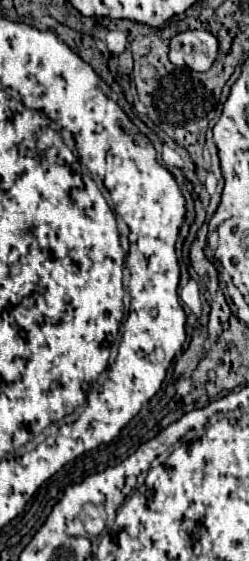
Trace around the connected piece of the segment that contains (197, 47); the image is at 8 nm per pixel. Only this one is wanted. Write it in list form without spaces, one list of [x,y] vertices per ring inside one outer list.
[[[187,29],[169,41],[169,61],[193,71],[207,71],[217,57],[217,37],[205,29]]]

